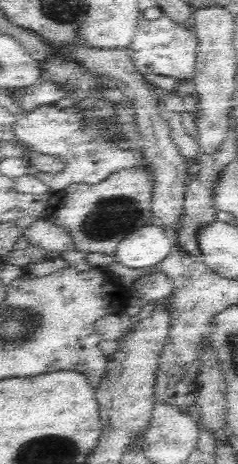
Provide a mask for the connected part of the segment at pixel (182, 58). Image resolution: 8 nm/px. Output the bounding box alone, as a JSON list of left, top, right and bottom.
[128,17,198,80]

